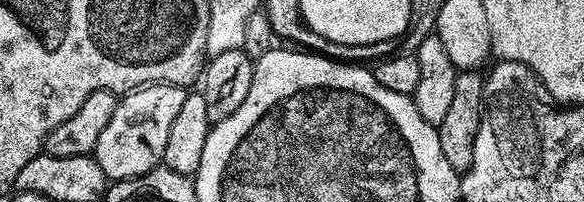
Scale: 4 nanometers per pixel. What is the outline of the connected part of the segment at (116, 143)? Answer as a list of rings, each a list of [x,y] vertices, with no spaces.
[[[154,83],[128,92],[118,102],[115,117],[111,117],[107,129],[103,129],[95,152],[97,164],[99,169],[103,169],[106,180],[134,179],[162,166],[167,136],[171,134],[171,124],[179,114],[186,94],[186,88],[170,83]]]

